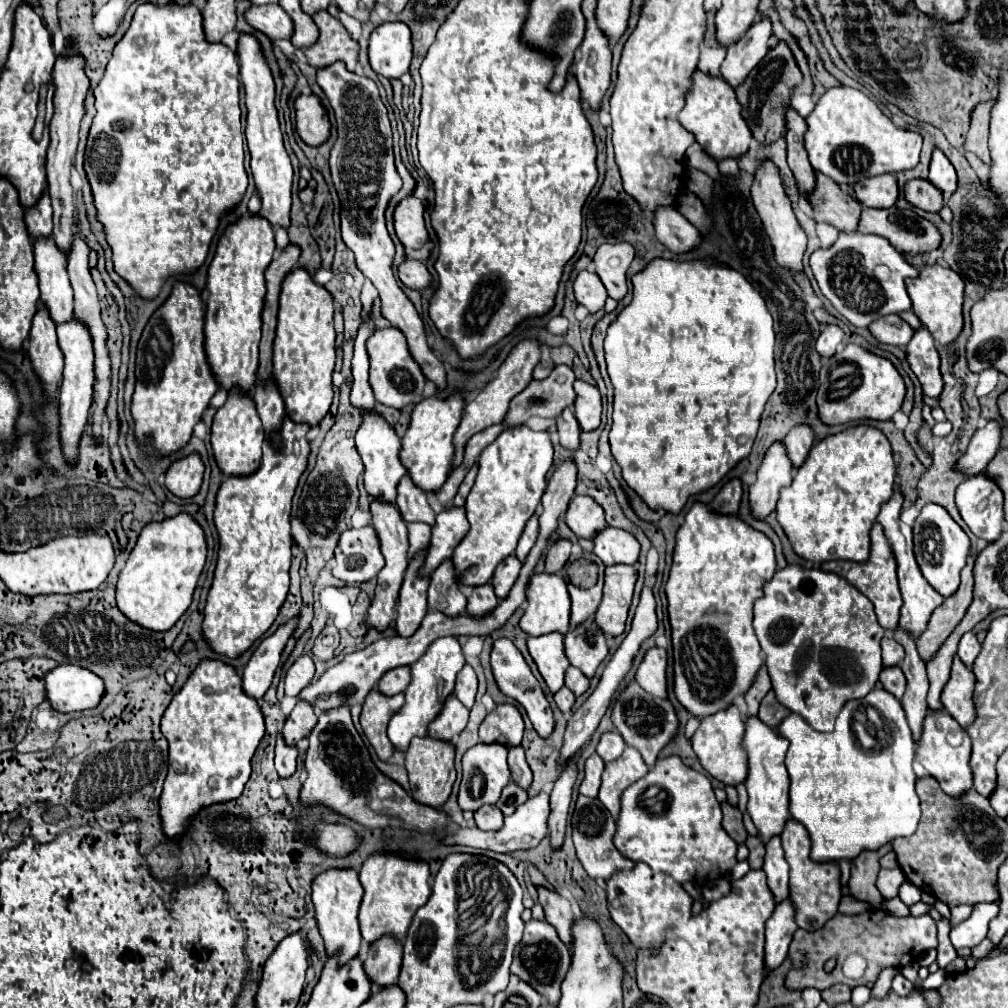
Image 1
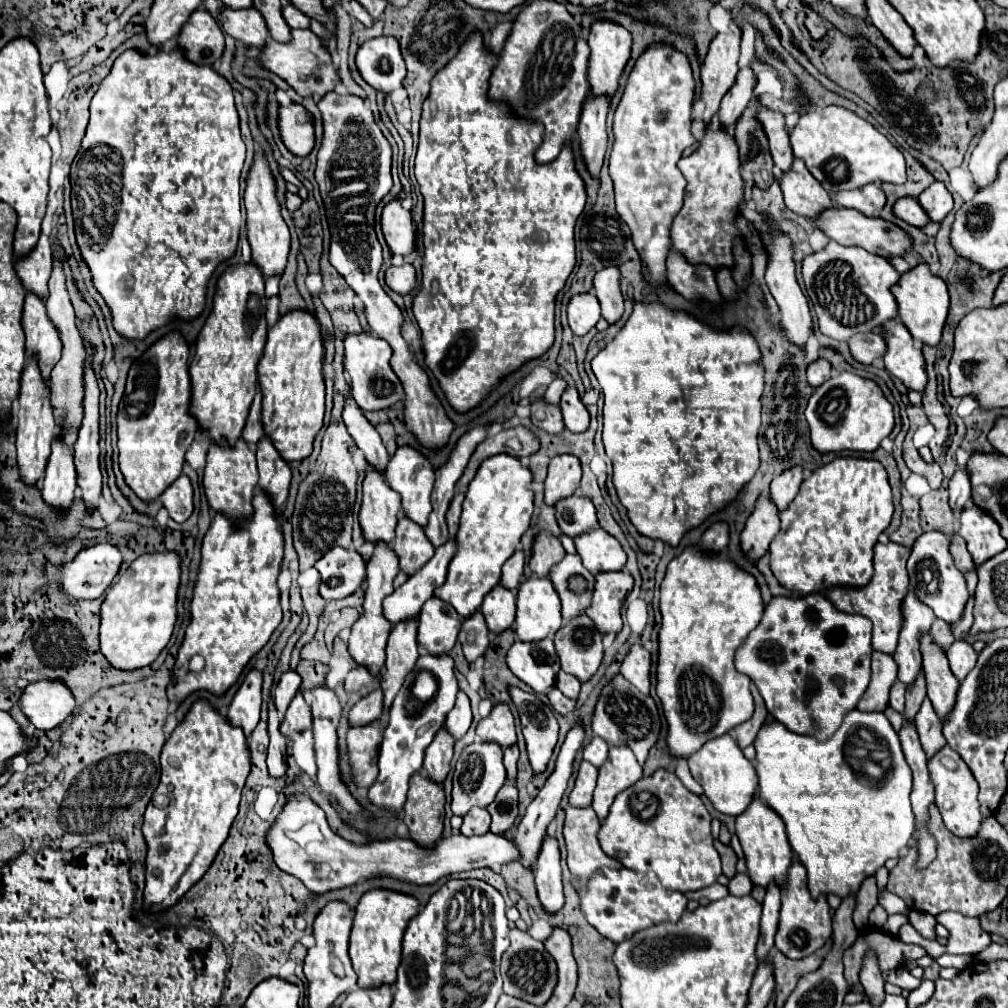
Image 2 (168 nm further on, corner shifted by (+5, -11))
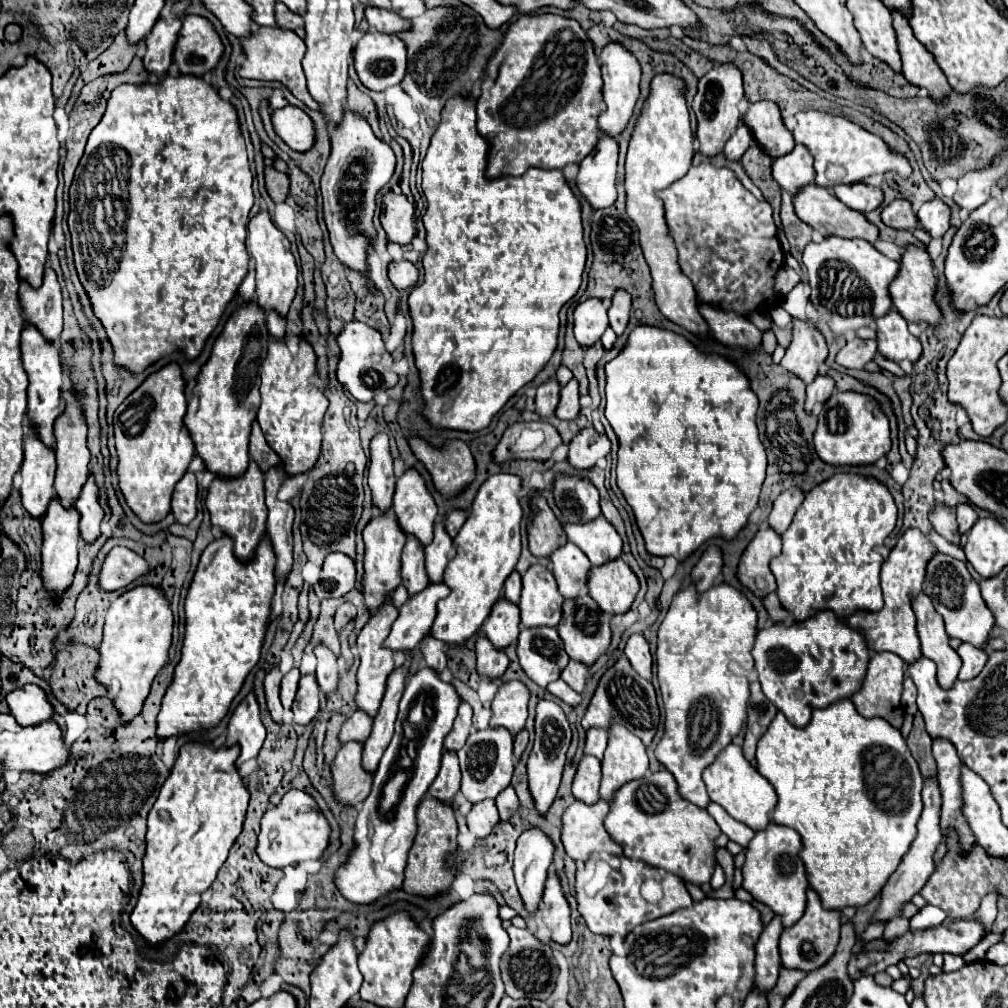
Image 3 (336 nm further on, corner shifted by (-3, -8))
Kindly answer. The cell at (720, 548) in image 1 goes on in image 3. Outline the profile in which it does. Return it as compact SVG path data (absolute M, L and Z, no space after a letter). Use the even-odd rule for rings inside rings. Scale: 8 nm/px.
M689 582L673 596L669 612L659 626L657 670L665 704L665 734L657 744L655 756L675 776L679 784L679 794L701 808L709 804L701 772L733 740L733 736L739 734L739 730L747 722L747 704L751 698L747 674L753 670L751 646L755 640L755 632L757 610L751 606L747 596L729 582L711 586L703 594L697 592L695 584Z

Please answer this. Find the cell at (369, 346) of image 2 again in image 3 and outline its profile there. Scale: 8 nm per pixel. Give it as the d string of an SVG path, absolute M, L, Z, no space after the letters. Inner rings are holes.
M351 322L347 324L339 334L339 348L341 358L337 364L337 380L357 398L359 402L371 402L375 392L389 390L399 382L399 376L391 370L393 356L385 350L385 342L381 338L381 332L375 328L369 328L363 322Z

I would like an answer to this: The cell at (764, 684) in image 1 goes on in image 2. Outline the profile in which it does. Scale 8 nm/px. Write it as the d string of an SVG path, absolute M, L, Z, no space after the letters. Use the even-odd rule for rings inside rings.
M751 685L751 695L753 695L753 699L755 699L755 713L753 713L753 717L751 717L747 723L735 727L737 745L739 745L741 749L745 749L747 745L751 745L751 743L755 741L757 731L761 729L761 725L763 725L765 719L767 719L767 709L765 709L763 697L759 695L759 691L757 691L755 685Z

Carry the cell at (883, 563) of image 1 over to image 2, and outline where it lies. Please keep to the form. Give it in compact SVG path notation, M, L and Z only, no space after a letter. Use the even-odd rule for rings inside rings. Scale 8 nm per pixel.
M877 543L875 545L875 575L869 581L869 585L859 587L859 589L845 589L845 587L835 587L827 591L827 599L843 613L857 613L873 623L873 641L871 647L875 651L883 653L893 653L897 647L899 631L903 627L903 615L901 615L901 603L909 591L909 575L905 569L905 563L911 555L911 549L899 543Z

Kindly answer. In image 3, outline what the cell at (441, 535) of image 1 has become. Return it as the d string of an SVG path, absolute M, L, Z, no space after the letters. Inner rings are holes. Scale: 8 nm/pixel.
M429 584L423 592L409 596L409 600L401 606L397 620L391 626L391 632L385 640L385 646L391 650L411 650L419 644L419 640L429 632L435 612L437 600L447 596L451 590L447 584Z

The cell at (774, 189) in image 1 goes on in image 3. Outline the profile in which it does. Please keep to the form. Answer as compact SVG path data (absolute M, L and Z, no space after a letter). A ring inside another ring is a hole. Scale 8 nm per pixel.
M793 316L791 324L791 344L787 346L781 366L809 384L817 376L819 364L827 358L827 342L813 318L799 320Z

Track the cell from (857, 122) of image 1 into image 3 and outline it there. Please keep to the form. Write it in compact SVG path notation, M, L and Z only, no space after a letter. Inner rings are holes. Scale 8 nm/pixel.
M809 110L809 112L799 112L795 118L797 118L797 126L793 130L793 138L797 144L807 146L807 150L811 152L815 160L817 186L833 188L835 184L855 184L873 174L887 174L887 172L897 172L901 178L909 178L913 174L909 160L901 152L893 150L877 134L867 132L865 128L843 116Z

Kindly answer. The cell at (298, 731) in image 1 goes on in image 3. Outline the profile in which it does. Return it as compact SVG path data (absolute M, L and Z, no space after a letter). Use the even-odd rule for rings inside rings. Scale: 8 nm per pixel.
M313 674L301 678L291 710L293 710L295 724L309 724L319 712L319 686Z

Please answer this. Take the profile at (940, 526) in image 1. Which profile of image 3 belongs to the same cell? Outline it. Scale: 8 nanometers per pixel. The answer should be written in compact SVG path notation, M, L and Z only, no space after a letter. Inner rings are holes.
M937 552L927 562L923 592L931 598L935 610L943 616L949 636L959 638L963 642L969 642L969 644L973 644L977 648L985 648L987 636L989 636L989 632L993 628L993 616L991 616L991 610L987 608L985 600L981 598L979 584L969 574L965 562L955 560L951 556L943 554L943 552Z

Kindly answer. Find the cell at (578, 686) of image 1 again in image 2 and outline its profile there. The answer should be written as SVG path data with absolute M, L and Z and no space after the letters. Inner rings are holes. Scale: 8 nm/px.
M559 671L555 687L557 687L565 697L577 699L577 695L579 695L579 685L581 685L579 679L575 679L573 675L569 675L569 673L565 673L565 671Z

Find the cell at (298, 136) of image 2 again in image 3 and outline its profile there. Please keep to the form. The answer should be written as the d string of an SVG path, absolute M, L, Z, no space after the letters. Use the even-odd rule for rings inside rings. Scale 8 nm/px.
M287 104L285 108L277 108L271 114L273 128L277 136L297 152L307 152L315 144L315 124L313 120L297 106Z

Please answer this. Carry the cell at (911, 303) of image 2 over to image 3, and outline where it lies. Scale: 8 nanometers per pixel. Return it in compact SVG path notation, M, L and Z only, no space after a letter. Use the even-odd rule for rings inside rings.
M907 246L905 254L901 258L901 270L889 286L889 294L891 294L893 304L899 310L899 314L903 314L907 322L925 322L933 328L939 326L943 312L935 300L935 286L937 286L937 278L933 274L933 262L931 262L927 250L919 248L919 246Z

